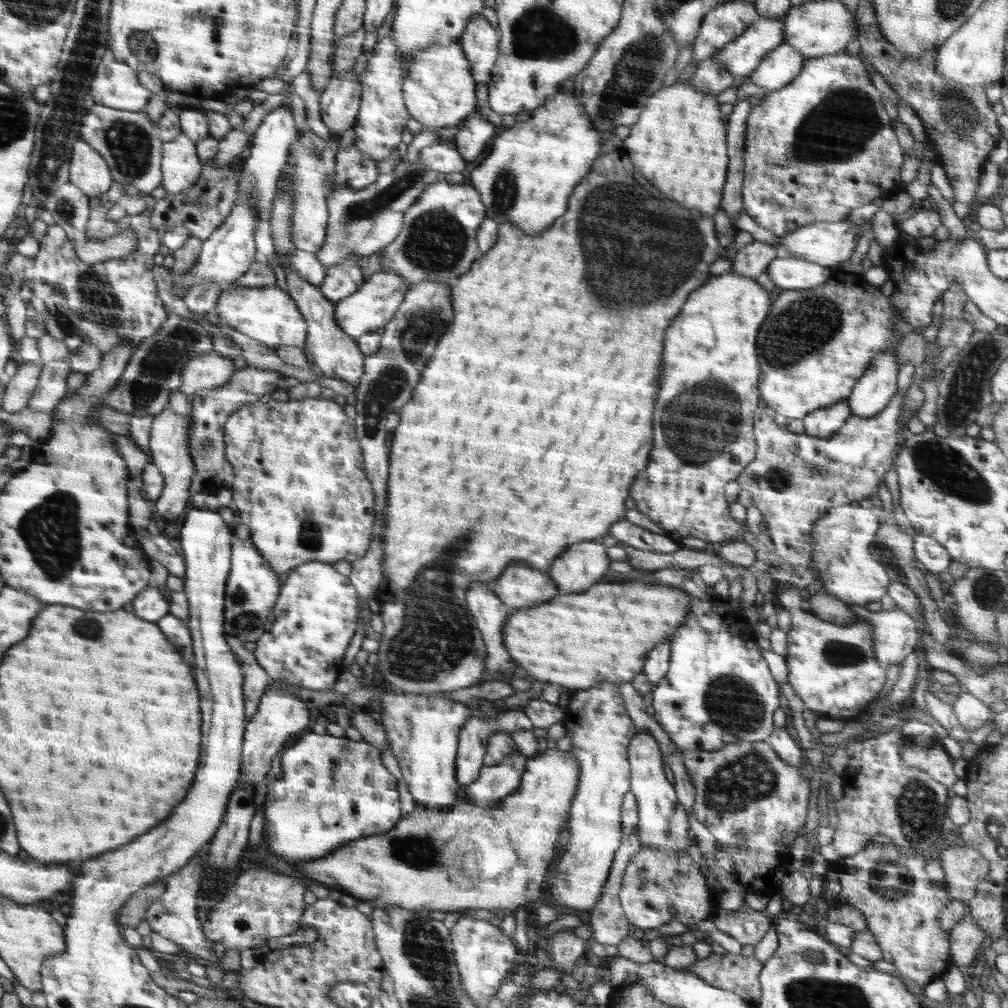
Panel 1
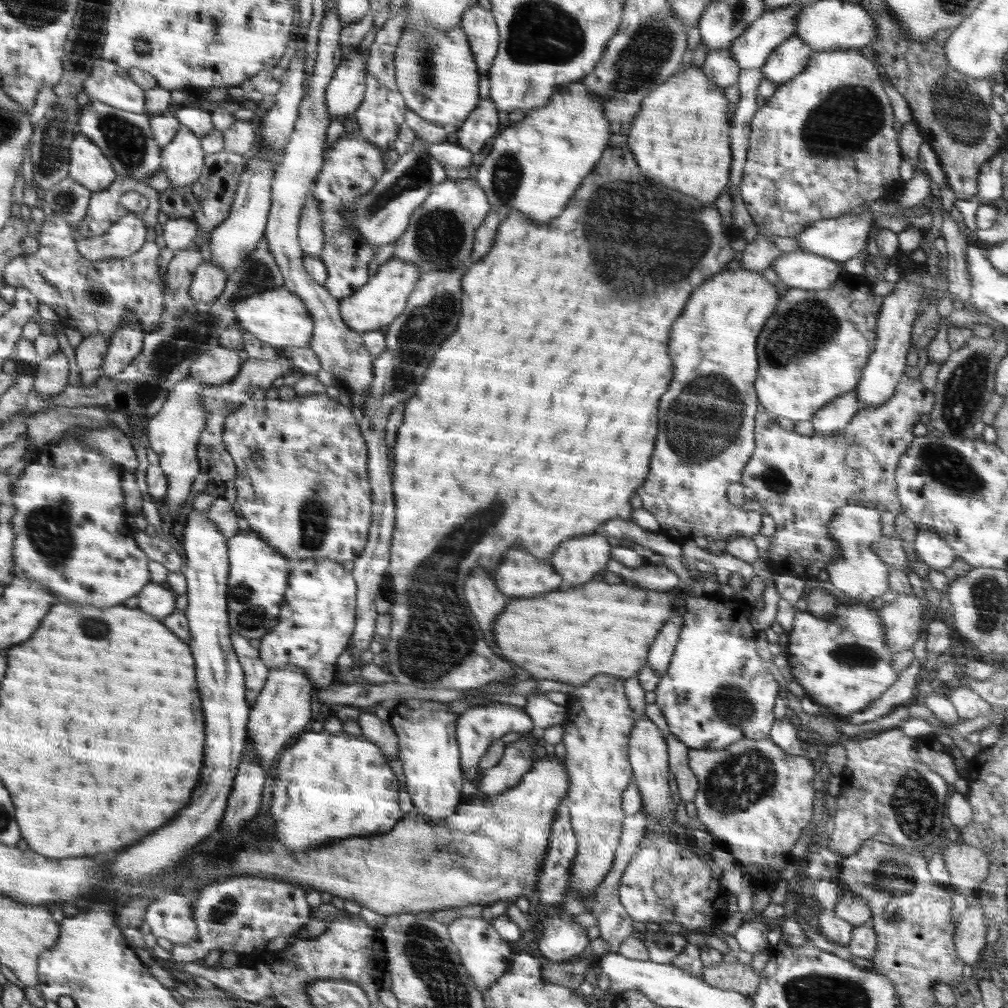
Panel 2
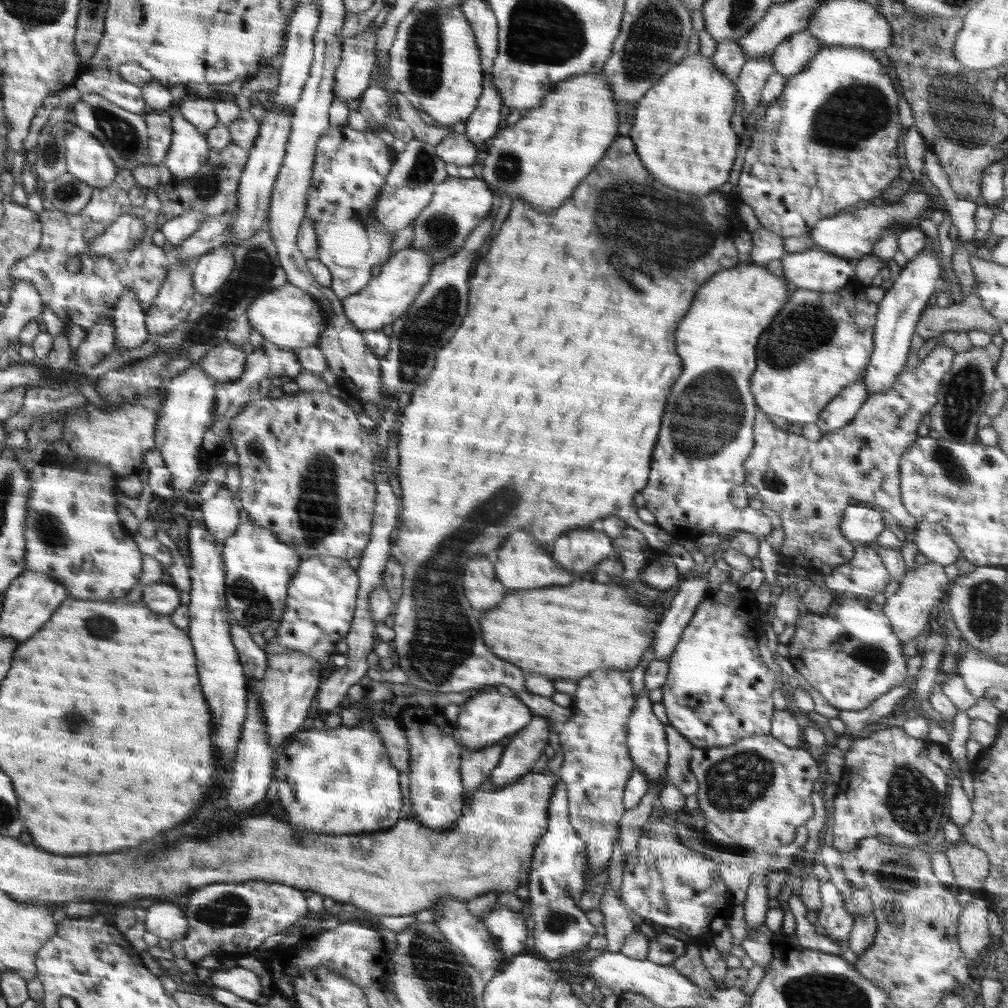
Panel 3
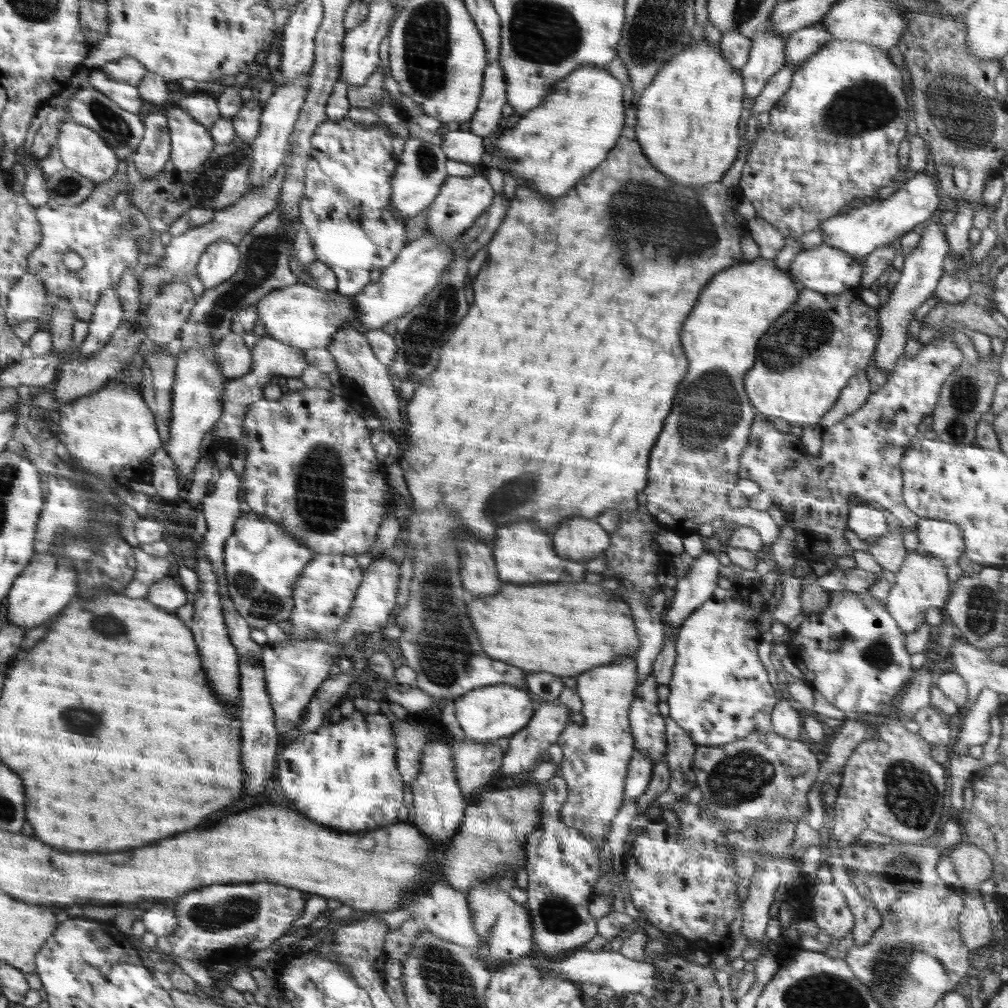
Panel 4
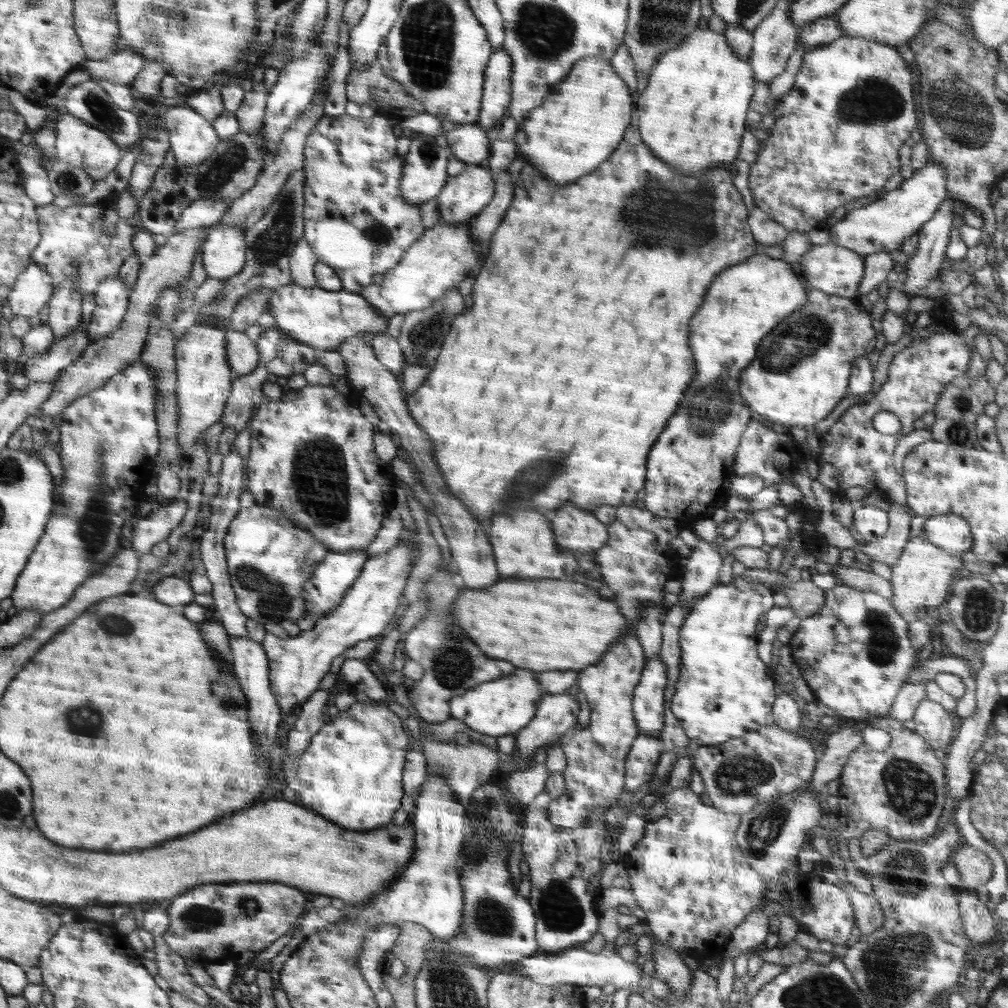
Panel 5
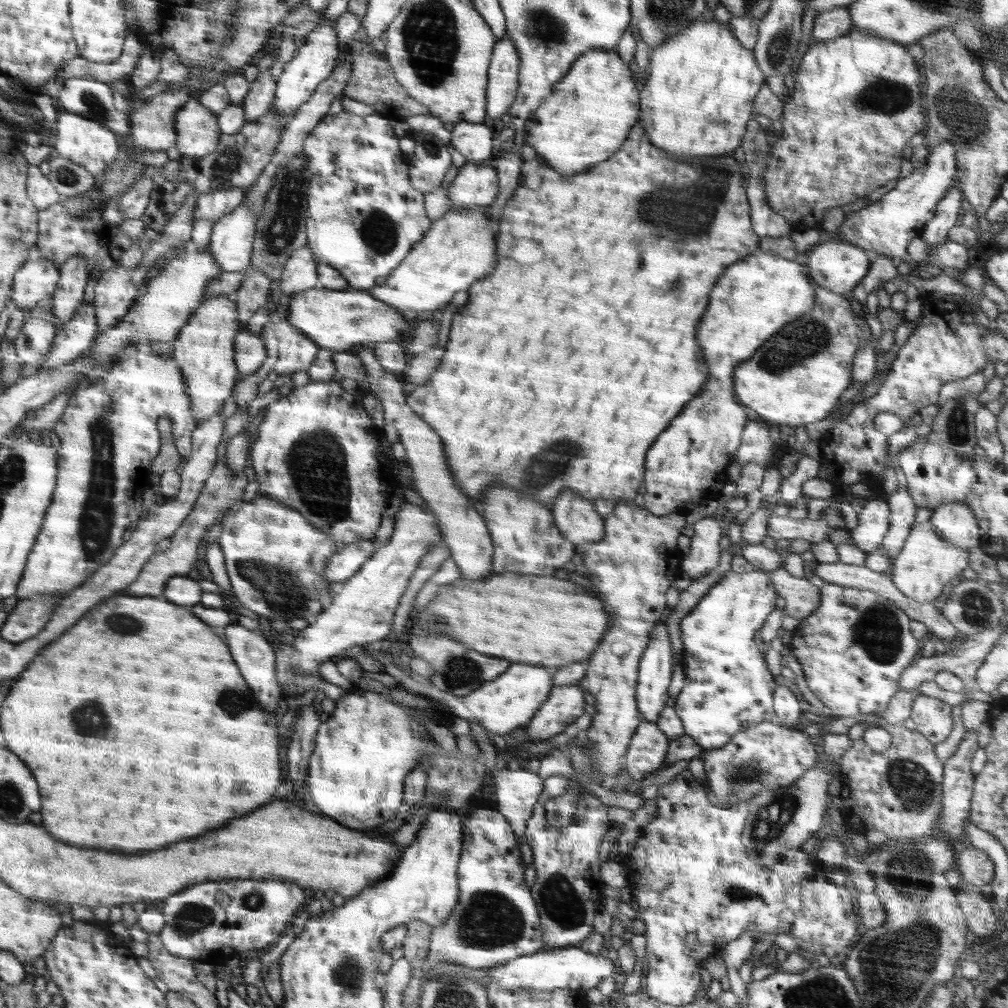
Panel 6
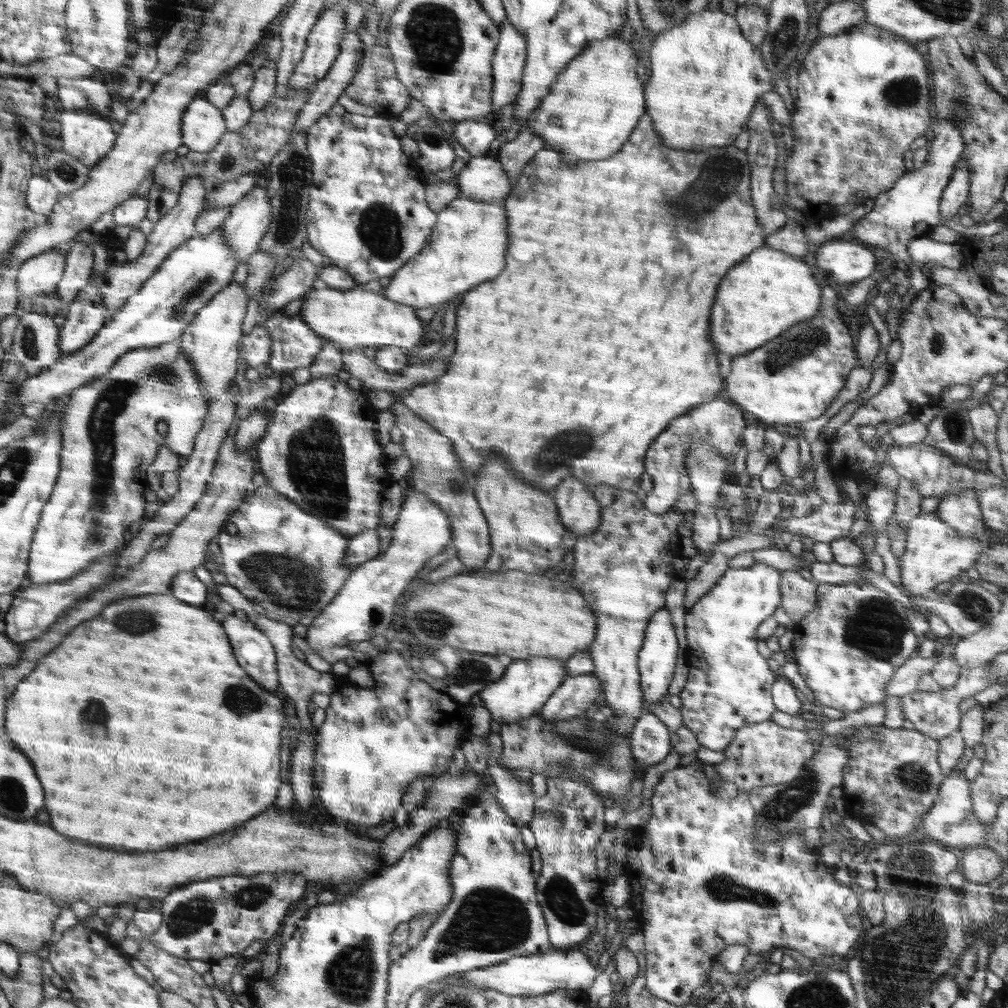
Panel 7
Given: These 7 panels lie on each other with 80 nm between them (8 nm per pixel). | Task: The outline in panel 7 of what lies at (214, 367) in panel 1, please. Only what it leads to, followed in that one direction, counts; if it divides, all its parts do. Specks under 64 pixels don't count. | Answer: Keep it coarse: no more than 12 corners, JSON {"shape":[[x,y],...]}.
{"shape":[[264,324],[240,346],[247,368],[262,368],[272,352]]}

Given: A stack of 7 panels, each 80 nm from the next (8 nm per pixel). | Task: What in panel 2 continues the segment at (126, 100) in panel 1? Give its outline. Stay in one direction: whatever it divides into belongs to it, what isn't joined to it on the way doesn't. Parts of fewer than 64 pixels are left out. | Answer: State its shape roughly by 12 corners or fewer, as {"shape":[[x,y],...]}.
{"shape":[[99,61],[89,98],[146,113],[146,91],[116,63]]}

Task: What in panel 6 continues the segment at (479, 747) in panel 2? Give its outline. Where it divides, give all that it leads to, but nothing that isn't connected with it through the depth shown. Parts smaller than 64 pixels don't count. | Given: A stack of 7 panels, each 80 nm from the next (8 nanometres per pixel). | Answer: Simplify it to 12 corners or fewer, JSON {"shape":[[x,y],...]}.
{"shape":[[511,663],[468,696],[436,690],[454,717],[501,737],[526,726],[554,670]]}

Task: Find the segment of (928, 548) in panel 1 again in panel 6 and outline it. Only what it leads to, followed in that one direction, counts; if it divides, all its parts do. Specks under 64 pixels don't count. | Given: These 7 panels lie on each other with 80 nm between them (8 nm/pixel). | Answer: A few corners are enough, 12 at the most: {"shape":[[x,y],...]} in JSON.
{"shape":[[961,502],[939,506],[929,522],[944,542],[981,544],[975,514]]}

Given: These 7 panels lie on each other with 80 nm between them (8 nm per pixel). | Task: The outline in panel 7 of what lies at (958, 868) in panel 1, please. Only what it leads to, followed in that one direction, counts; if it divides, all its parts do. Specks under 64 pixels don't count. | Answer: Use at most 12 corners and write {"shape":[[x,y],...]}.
{"shape":[[974,846],[962,856],[969,882],[987,884],[1000,876],[1004,859]]}

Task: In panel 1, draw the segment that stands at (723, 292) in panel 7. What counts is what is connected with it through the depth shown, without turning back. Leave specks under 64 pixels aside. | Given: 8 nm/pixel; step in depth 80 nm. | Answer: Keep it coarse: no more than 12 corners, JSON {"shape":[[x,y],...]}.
{"shape":[[711,277],[666,330],[629,488],[667,536],[744,531],[757,454],[755,279]]}

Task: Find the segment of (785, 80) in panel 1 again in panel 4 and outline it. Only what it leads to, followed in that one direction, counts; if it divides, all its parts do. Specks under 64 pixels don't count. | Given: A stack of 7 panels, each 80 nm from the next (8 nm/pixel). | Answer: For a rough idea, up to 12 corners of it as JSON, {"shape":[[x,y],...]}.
{"shape":[[808,25],[785,42],[785,66],[798,68],[831,39]]}

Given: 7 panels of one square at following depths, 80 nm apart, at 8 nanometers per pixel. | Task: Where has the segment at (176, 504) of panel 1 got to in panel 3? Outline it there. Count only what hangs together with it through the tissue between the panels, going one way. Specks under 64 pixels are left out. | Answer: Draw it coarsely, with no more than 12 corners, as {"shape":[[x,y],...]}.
{"shape":[[195,362],[166,388],[154,450],[177,497],[201,474],[216,383]]}

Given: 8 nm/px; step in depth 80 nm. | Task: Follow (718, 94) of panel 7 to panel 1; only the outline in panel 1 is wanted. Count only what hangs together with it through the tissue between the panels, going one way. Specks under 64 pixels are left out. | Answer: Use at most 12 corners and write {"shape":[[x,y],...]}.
{"shape":[[676,81],[623,140],[634,170],[714,217],[727,179],[714,94]]}

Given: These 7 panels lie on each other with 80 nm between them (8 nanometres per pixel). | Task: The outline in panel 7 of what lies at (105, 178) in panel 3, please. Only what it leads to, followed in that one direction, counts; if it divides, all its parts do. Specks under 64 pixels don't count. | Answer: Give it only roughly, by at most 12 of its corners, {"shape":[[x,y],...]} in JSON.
{"shape":[[60,114],[63,151],[92,167],[115,146],[109,120]]}

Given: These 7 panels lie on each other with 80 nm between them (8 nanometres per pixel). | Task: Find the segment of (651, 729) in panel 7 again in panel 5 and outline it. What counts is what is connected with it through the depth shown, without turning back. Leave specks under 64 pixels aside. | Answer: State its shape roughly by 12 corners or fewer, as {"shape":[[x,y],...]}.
{"shape":[[658,737],[634,739],[625,760],[625,792],[651,781],[665,752]]}

